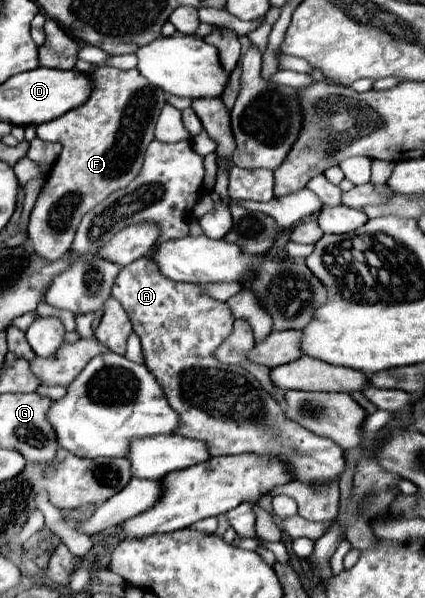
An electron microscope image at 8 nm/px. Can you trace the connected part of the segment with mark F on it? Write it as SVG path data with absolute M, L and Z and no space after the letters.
M98 67L92 73L92 81L94 81L94 91L82 107L72 109L72 111L64 113L62 117L56 117L56 119L46 121L36 127L36 133L40 139L62 143L62 153L56 159L56 163L52 165L52 171L50 171L42 191L38 193L38 199L34 203L34 209L32 209L30 221L28 221L28 237L30 237L36 253L40 253L40 257L48 257L48 261L60 259L70 249L70 245L74 241L74 231L76 231L80 219L84 217L84 213L94 209L100 203L100 199L108 197L116 189L126 187L140 173L146 147L154 139L156 119L158 119L162 107L166 105L164 91L150 85L138 73L138 69L122 71L116 67Z

